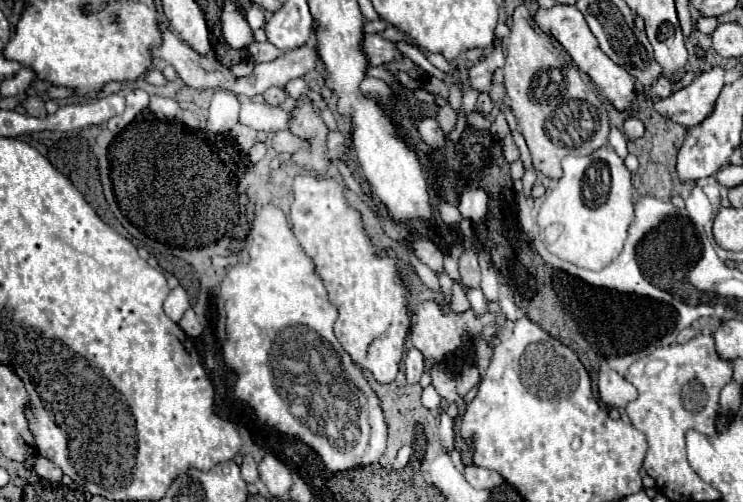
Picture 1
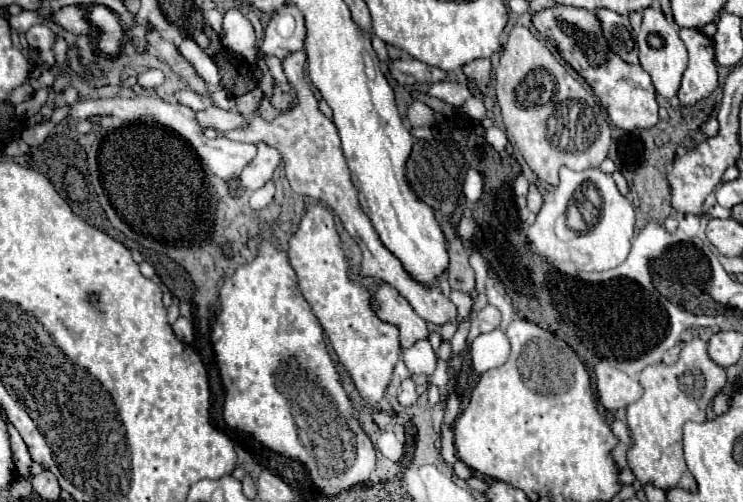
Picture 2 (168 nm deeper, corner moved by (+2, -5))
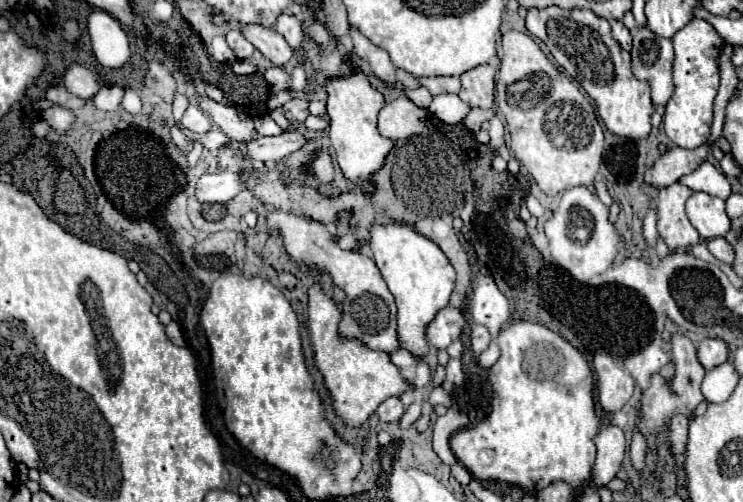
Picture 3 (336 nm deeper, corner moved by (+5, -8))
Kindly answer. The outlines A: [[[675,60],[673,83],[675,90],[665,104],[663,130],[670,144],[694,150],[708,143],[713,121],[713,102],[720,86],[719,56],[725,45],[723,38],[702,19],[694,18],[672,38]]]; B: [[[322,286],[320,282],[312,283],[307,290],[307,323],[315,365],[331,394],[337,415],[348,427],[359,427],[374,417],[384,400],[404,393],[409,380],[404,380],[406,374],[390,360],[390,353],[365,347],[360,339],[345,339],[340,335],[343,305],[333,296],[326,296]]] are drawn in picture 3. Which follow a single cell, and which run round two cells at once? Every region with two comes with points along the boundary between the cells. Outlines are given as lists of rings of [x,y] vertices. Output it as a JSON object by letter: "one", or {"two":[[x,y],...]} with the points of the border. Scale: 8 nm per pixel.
{"A":"one","B":"one"}

